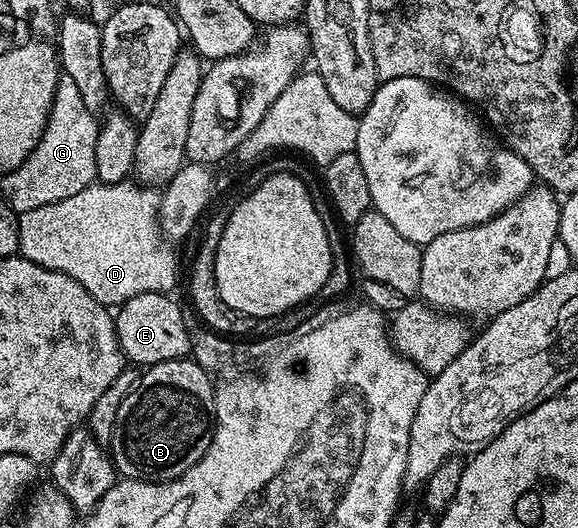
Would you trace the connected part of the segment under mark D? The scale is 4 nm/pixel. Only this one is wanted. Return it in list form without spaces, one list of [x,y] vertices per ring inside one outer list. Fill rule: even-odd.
[[[129,179],[101,185],[93,183],[76,195],[19,214],[19,256],[47,269],[70,275],[98,303],[119,307],[134,295],[171,294],[176,285],[176,253],[160,231],[160,193],[155,188]]]

